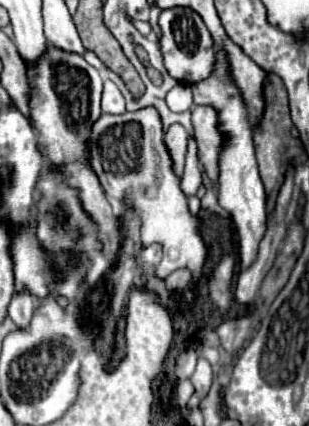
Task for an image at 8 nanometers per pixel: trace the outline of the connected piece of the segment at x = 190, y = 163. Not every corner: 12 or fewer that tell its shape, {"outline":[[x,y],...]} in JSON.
{"outline":[[190,140],[180,190],[188,198],[202,184],[198,148]]}

